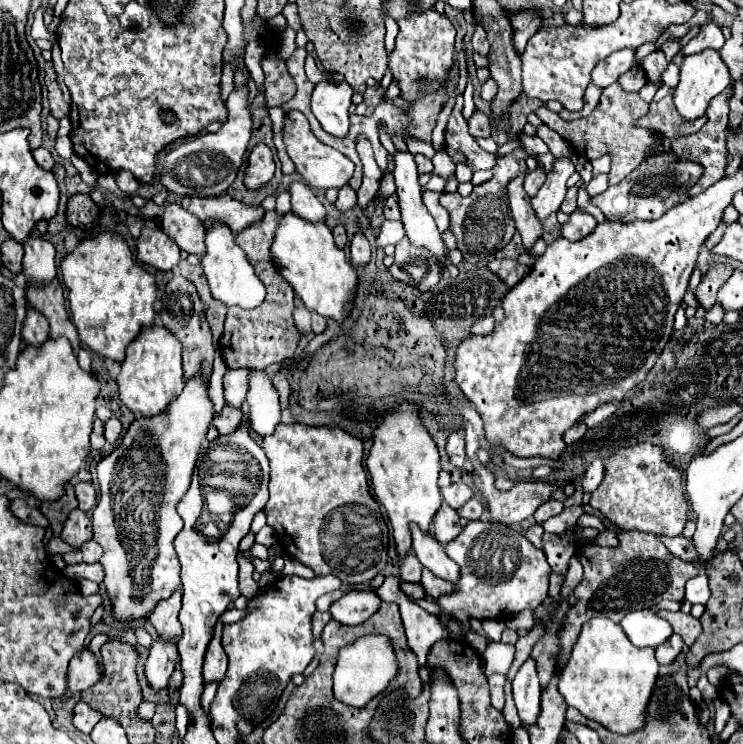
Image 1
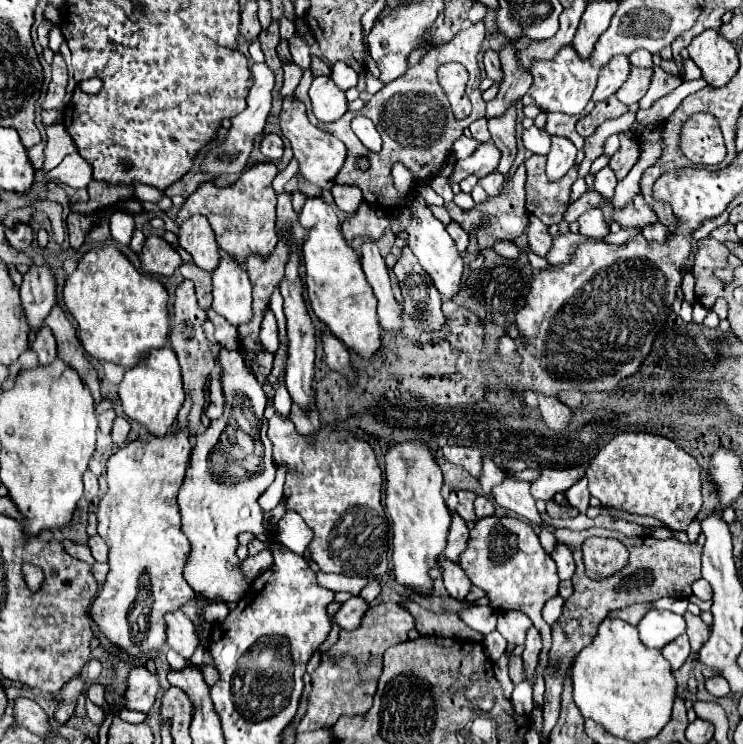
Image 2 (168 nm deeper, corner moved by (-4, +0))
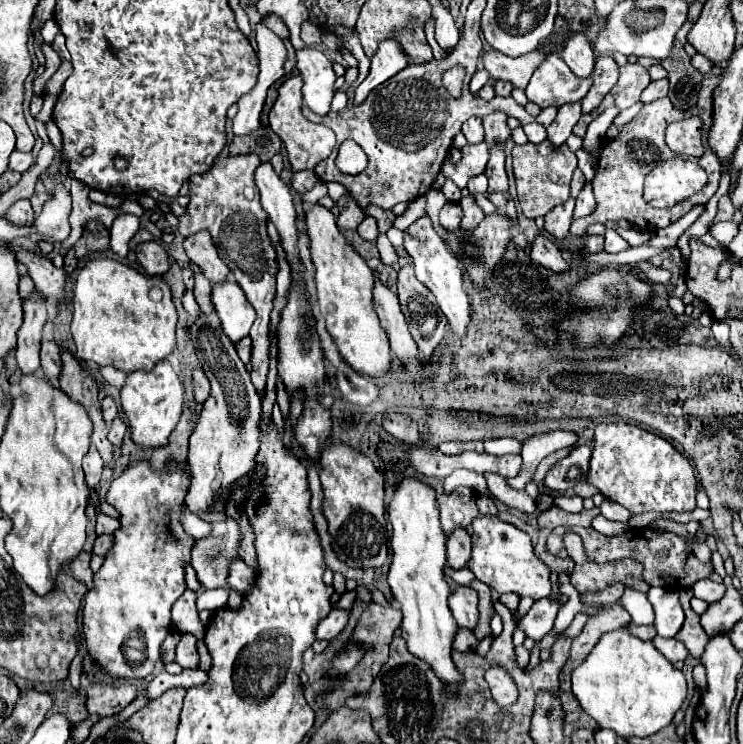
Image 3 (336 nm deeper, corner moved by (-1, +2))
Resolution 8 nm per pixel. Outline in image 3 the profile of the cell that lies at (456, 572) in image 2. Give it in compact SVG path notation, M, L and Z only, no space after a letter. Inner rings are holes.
M405 478L393 494L393 500L389 506L389 520L393 526L393 538L391 538L393 562L391 562L387 580L391 586L393 598L403 612L401 636L405 638L409 652L421 658L423 662L427 662L431 670L437 674L437 678L441 678L441 682L445 684L443 688L445 694L459 696L459 688L461 688L461 682L465 682L465 678L453 664L451 644L457 634L457 624L459 628L475 630L479 620L477 592L469 586L459 586L451 594L451 588L443 578L447 536L439 526L437 500L435 500L435 490L431 486L421 484L415 478Z

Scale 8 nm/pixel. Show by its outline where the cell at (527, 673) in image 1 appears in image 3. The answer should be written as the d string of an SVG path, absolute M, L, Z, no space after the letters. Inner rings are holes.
M539 598L537 602L533 602L529 612L519 620L519 626L527 632L529 638L541 640L553 628L557 610L559 610L559 604L555 600Z

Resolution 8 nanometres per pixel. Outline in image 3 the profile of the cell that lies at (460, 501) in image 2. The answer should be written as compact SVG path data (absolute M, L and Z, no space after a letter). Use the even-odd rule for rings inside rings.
M455 488L449 496L441 496L439 512L441 512L441 528L447 536L455 528L467 528L473 522L473 518L479 516L475 504L475 490Z

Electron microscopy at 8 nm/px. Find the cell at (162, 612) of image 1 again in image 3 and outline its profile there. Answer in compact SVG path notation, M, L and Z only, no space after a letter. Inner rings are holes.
M183 634L181 642L177 644L177 658L175 662L181 668L197 668L199 666L199 654L197 654L197 638L193 634Z

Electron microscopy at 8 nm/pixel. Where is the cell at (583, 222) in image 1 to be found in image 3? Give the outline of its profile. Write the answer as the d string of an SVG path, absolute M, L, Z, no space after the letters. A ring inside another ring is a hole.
M585 182L585 186L583 186L583 190L579 192L579 196L577 196L577 204L575 204L575 218L583 218L583 216L589 216L593 210L595 210L595 206L597 206L597 202L595 202L595 198L593 198L593 188L591 188L591 184L589 182Z

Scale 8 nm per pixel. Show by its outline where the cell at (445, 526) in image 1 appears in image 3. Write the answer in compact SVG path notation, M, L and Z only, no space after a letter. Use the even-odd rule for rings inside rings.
M455 530L447 540L447 564L453 570L465 568L471 558L471 538L467 530Z

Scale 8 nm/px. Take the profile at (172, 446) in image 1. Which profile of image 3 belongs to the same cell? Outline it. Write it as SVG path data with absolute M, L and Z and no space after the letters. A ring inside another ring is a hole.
M135 462L123 476L113 480L107 492L107 502L121 512L121 528L115 532L115 544L107 552L101 570L93 574L93 590L85 594L83 640L97 668L111 678L143 680L161 658L161 644L171 632L171 606L187 588L183 562L189 560L193 546L193 538L187 536L179 524L185 490L189 490L189 476L185 470L173 468L169 472L155 472L149 462Z

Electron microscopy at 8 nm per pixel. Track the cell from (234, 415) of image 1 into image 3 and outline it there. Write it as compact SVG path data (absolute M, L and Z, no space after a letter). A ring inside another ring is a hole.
M195 368L193 372L193 396L195 396L195 402L205 402L207 396L209 396L209 380L205 376L205 372L201 368Z

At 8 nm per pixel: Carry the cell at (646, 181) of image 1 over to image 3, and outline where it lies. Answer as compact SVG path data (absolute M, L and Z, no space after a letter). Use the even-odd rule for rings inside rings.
M570 197L565 204L555 206L553 210L549 210L549 214L545 214L545 226L543 226L543 230L549 232L555 240L565 238L570 233L575 203L575 199Z

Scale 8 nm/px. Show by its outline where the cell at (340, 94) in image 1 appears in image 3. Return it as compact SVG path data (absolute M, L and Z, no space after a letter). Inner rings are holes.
M315 48L297 50L297 68L303 76L303 100L315 114L327 114L333 98L333 62Z

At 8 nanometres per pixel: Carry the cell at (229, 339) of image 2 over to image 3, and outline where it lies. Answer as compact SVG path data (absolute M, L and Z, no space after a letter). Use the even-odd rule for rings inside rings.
M189 260L189 268L193 270L193 276L195 276L195 298L197 298L197 304L203 312L211 312L211 282L205 278L205 274L201 272L201 268Z

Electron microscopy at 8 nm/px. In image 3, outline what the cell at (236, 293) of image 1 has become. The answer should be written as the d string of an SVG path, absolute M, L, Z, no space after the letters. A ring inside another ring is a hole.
M227 280L225 284L215 284L211 300L221 318L221 326L225 334L231 338L231 342L249 336L249 330L255 322L255 310L247 302L243 290L235 280Z

